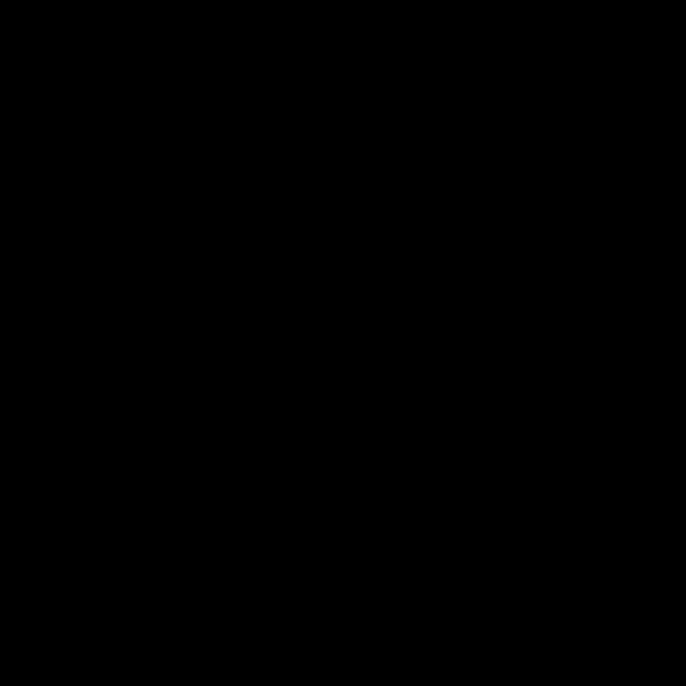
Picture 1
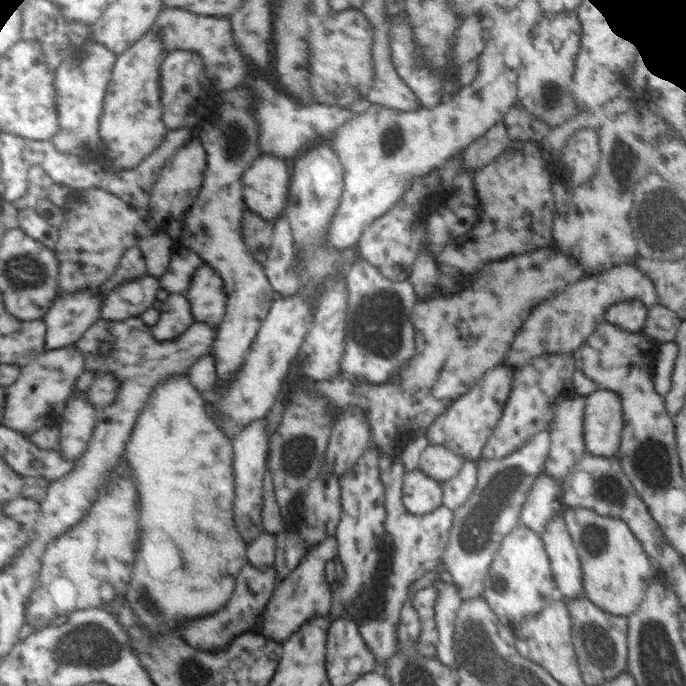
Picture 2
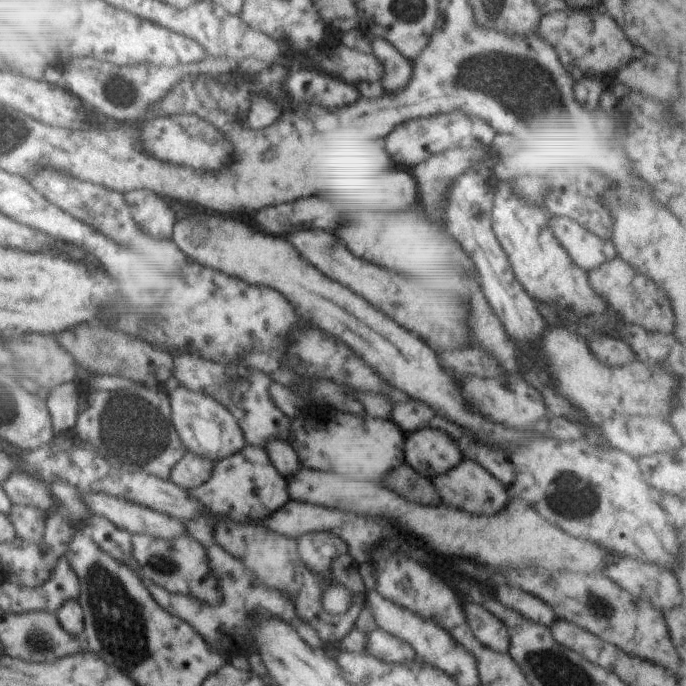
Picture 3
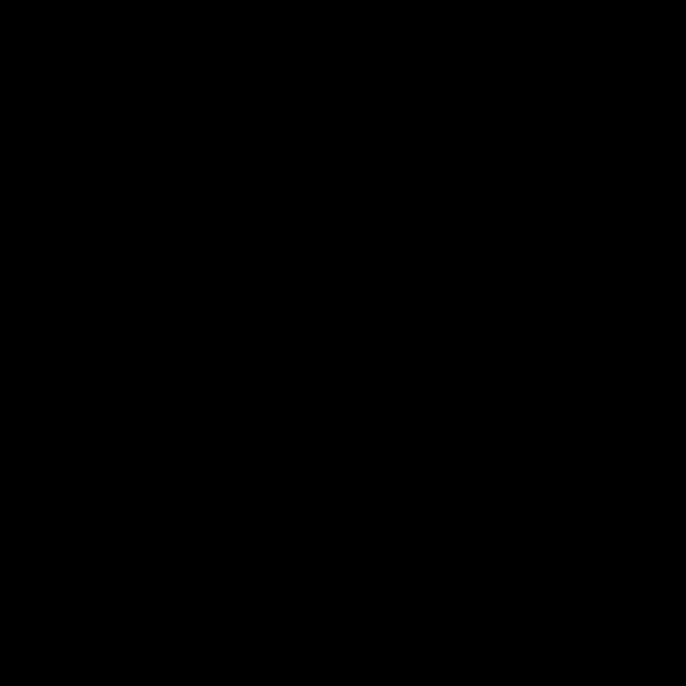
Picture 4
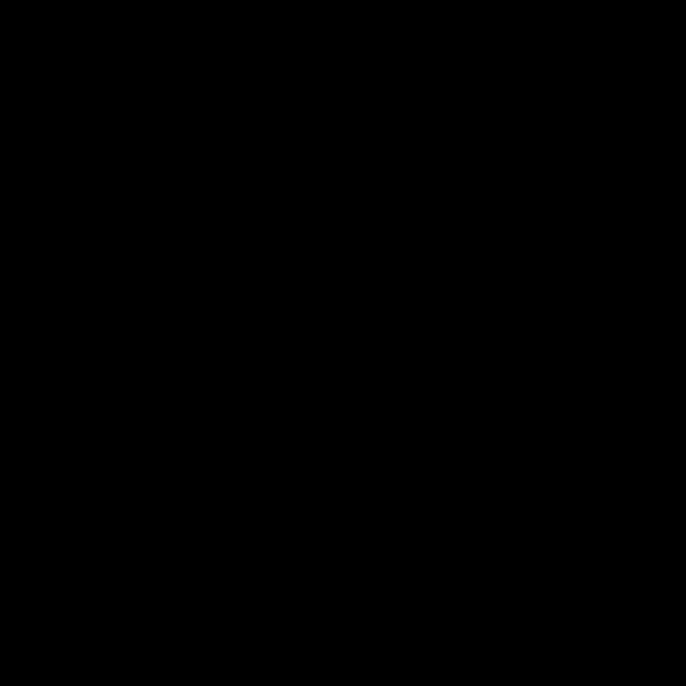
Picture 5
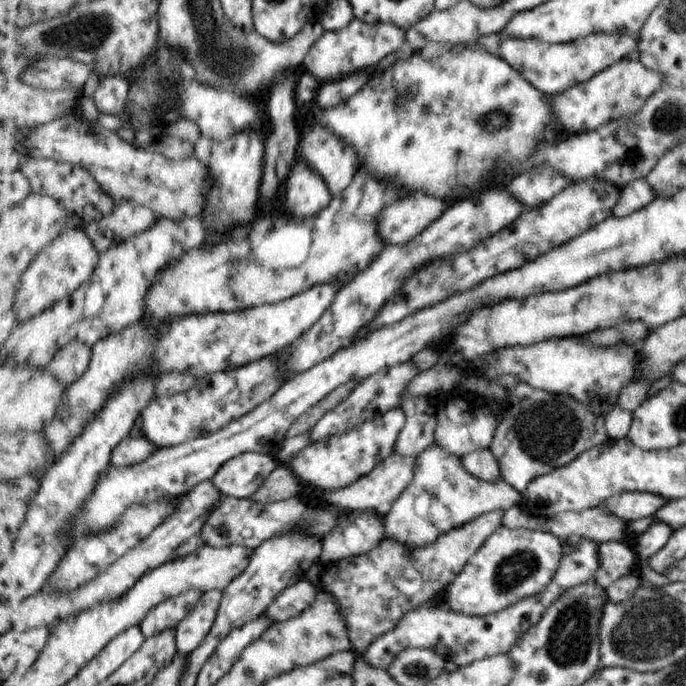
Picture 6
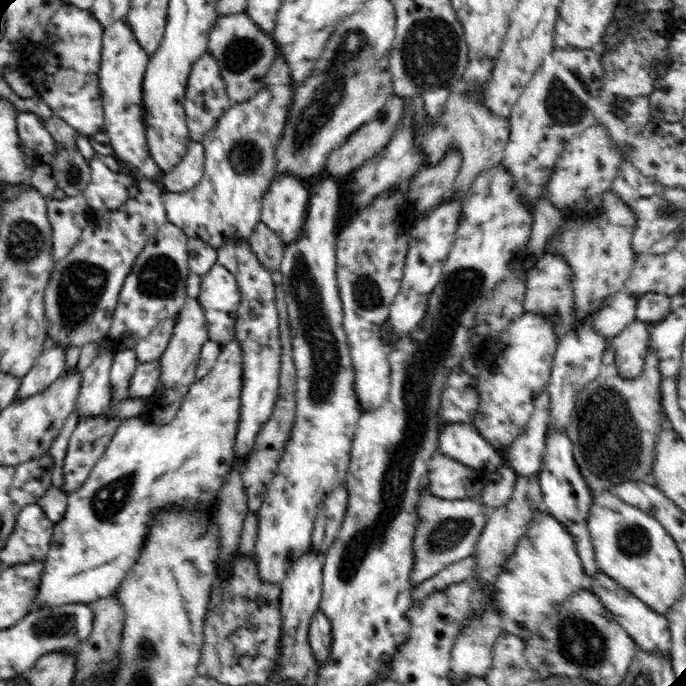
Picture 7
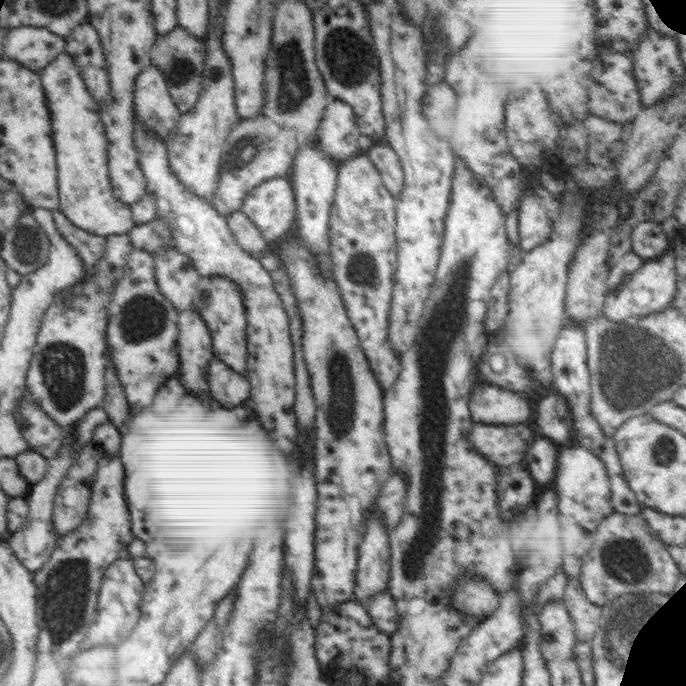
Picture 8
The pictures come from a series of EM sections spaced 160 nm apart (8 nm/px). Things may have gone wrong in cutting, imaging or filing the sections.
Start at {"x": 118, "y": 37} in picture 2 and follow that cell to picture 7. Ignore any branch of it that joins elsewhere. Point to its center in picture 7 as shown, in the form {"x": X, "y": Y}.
{"x": 146, "y": 19}

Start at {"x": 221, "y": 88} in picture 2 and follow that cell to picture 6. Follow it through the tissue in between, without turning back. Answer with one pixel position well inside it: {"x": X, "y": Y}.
{"x": 170, "y": 614}

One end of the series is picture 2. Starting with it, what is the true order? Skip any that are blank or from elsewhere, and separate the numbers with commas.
2, 7, 8, 6, 3

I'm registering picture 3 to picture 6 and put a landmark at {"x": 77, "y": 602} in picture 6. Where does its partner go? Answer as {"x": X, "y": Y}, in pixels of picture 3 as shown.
{"x": 623, "y": 587}

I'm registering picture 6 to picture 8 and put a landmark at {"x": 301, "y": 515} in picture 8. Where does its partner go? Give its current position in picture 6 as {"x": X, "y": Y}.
{"x": 508, "y": 291}

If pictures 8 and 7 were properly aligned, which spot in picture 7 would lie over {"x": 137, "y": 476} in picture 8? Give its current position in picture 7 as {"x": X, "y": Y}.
{"x": 89, "y": 432}

